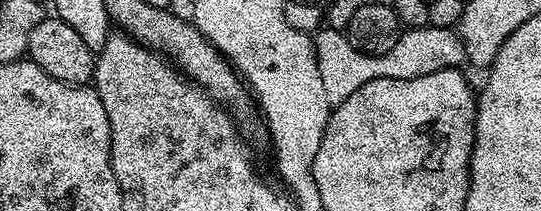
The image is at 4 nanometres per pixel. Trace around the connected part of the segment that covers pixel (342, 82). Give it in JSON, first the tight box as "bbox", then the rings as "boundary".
{"bbox":[316,25,467,106],"boundary":[[[426,25],[422,29],[406,29],[400,35],[396,47],[384,55],[361,53],[346,37],[345,32],[323,28],[316,37],[320,79],[331,106],[339,105],[352,91],[360,91],[364,83],[372,79],[416,79],[420,75],[432,75],[432,71],[457,69],[467,64],[462,38],[453,28]]]}

